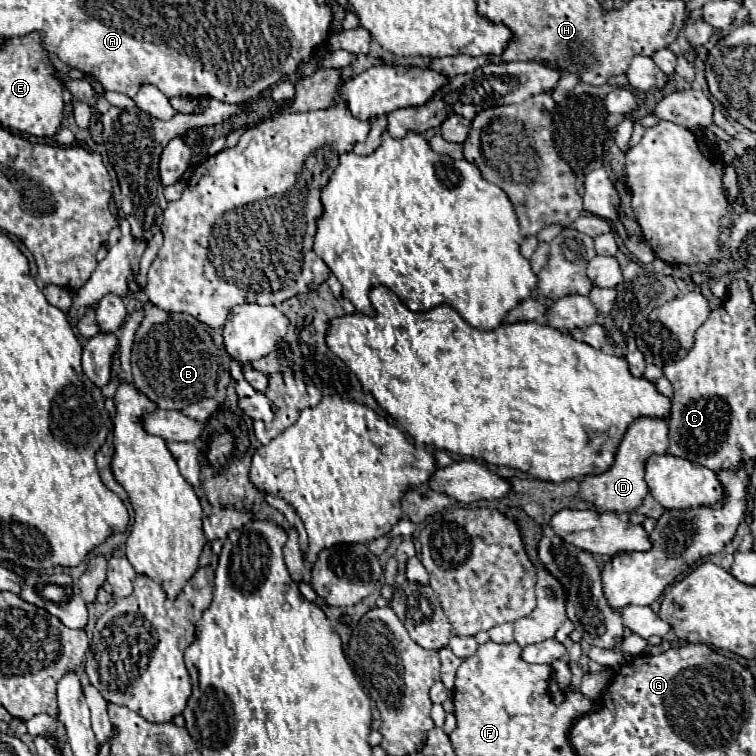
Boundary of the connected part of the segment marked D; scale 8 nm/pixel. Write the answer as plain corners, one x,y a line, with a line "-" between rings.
648,416
636,418
628,426
628,430
616,450
616,458
614,458
614,464
610,466
610,470
582,478
582,482
580,482
582,500
592,502
598,512
624,514
624,512
636,510
642,504
644,496
648,494
648,486
644,482
644,464
646,464
648,456
664,454
668,450
668,422
670,422
668,418
648,418

